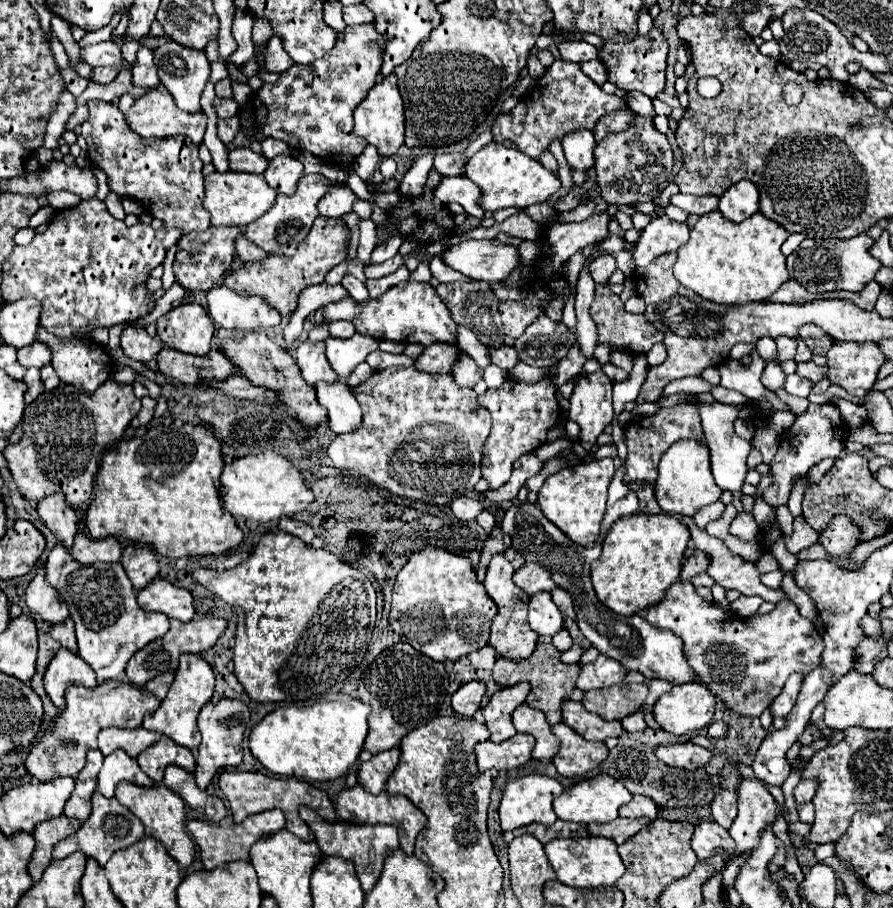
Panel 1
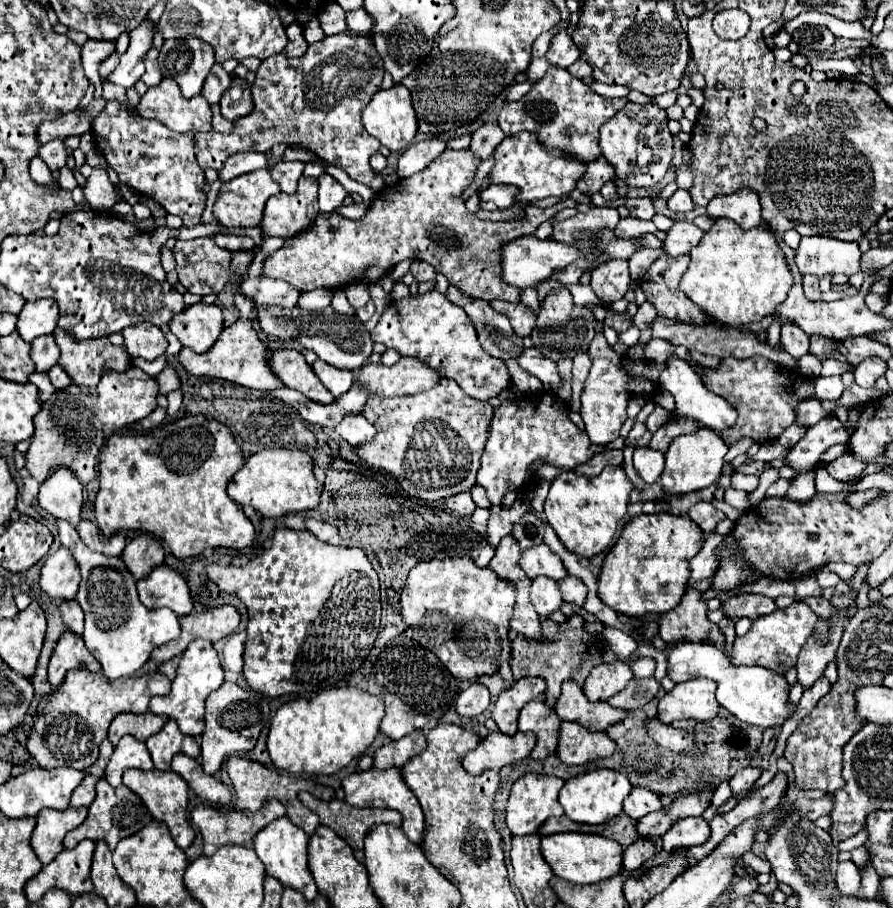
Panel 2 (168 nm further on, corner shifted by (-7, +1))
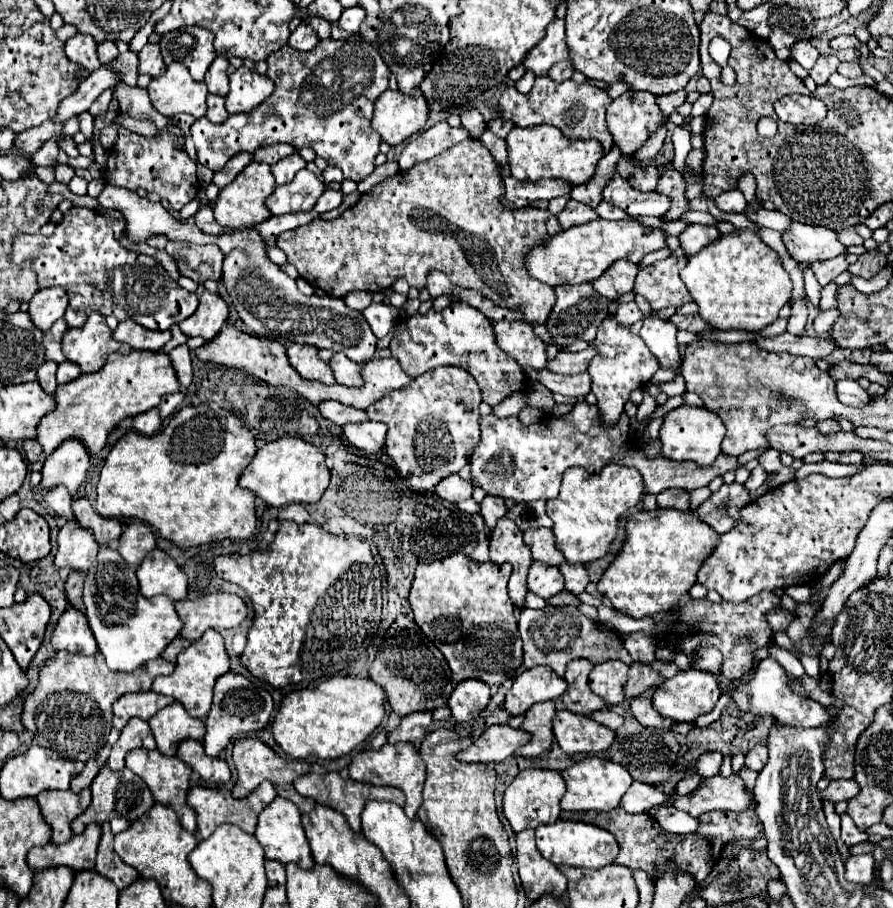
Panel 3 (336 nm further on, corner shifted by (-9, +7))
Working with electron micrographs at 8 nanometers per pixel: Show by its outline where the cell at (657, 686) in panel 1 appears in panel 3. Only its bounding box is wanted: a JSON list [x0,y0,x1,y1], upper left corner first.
[652,661,678,679]

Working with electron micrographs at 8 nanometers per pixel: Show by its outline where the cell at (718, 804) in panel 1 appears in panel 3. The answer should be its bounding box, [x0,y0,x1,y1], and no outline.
[746,743,768,771]

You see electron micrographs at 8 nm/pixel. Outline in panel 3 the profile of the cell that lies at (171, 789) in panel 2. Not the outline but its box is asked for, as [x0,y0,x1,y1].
[126,747,196,831]

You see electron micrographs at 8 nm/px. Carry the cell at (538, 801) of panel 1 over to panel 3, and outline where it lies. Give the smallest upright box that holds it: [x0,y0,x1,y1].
[504,769,566,831]

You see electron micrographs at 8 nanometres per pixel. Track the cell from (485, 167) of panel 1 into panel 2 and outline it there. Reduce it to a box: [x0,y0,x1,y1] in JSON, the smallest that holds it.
[488,131,584,203]

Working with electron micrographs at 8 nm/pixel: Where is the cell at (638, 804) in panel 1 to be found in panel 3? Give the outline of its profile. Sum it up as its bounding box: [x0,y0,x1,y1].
[620,781,666,813]

